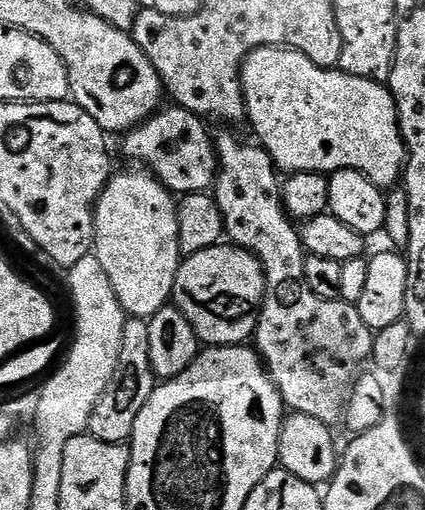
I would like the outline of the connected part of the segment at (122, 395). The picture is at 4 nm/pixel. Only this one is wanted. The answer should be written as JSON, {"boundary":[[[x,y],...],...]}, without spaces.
{"boundary":[[[131,317],[121,333],[121,353],[117,356],[117,369],[105,393],[101,393],[86,430],[86,434],[92,435],[97,441],[126,444],[133,433],[133,425],[137,422],[137,413],[145,409],[145,401],[149,401],[149,397],[155,392],[157,380],[149,361],[147,325],[148,320]]]}

